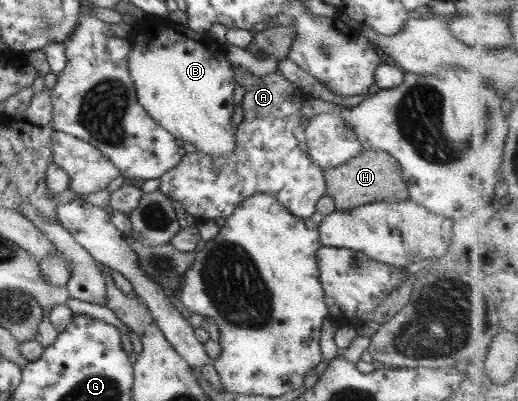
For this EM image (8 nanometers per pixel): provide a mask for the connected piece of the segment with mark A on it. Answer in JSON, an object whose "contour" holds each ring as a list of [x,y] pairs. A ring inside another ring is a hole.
{"contour":[[[239,65],[230,66],[234,76],[234,83],[243,88],[241,101],[242,120],[234,128],[235,150],[223,158],[213,158],[211,163],[207,155],[187,151],[179,163],[168,169],[161,177],[158,190],[172,202],[179,202],[181,208],[197,222],[213,221],[215,218],[227,219],[243,200],[253,197],[256,193],[263,192],[275,198],[279,205],[297,218],[309,219],[314,212],[315,204],[323,192],[311,192],[311,182],[301,182],[301,150],[293,137],[293,129],[302,126],[304,129],[310,121],[309,100],[312,98],[310,91],[303,91],[295,83],[285,79],[278,69],[264,76],[257,76],[244,71]]]}

